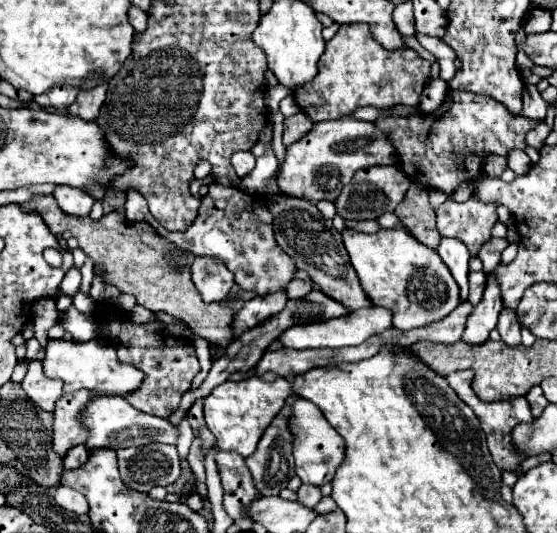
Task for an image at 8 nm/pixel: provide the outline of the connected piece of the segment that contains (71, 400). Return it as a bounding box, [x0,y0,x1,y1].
[53,391,89,455]

